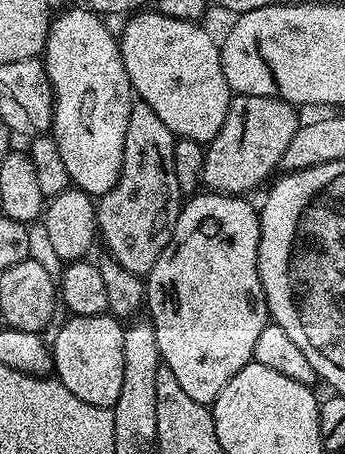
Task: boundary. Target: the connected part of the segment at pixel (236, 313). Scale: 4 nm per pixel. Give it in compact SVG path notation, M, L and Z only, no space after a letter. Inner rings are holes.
M195 194L183 202L172 237L144 282L145 306L148 311L150 307L148 318L156 329L156 345L160 345L164 366L176 373L176 381L180 381L184 393L188 393L192 401L210 405L224 385L253 360L256 340L266 328L268 312L258 272L258 246L262 236L259 212L246 197L202 194Z

